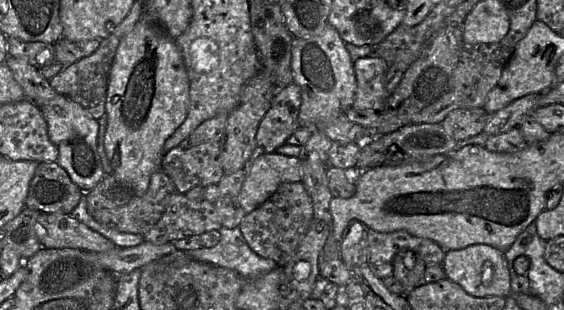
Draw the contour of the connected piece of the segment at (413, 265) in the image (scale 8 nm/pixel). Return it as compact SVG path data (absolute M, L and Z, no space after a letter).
M410 250L398 252L393 261L393 275L404 288L404 294L410 293L423 282L426 269L424 261Z

